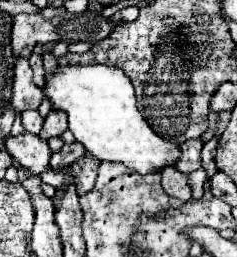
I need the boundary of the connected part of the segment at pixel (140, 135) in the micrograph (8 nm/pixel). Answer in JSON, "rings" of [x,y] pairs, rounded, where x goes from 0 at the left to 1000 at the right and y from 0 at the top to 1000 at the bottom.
{"rings":[[[283,253],[198,307],[190,370],[224,401],[224,424],[257,424],[291,447],[291,502],[316,541],[359,564],[367,595],[426,626],[494,626],[620,681],[637,665],[679,665],[705,642],[738,642],[764,611],[764,572],[671,533],[595,455],[570,409],[561,331],[494,261]]]}

